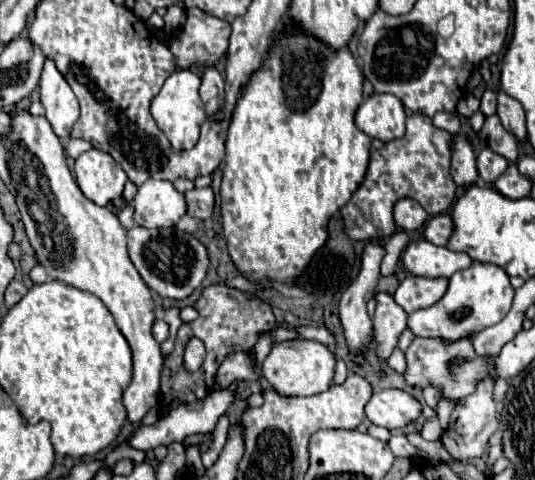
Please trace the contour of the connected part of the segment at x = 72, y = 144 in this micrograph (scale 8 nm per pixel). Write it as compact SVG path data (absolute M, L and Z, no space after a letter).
M71 138L69 144L67 144L67 156L77 158L77 156L81 156L83 152L87 152L89 148L91 148L91 144L89 144L87 140L75 140L75 138Z

